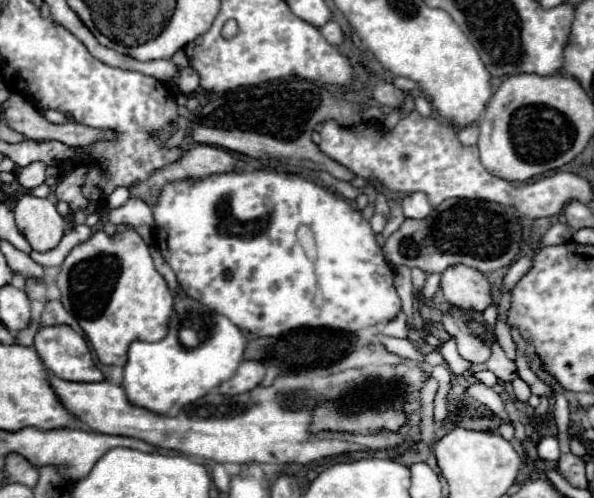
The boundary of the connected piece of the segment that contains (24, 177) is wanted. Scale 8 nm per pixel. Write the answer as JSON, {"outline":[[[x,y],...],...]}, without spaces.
{"outline":[[[34,162],[34,164],[26,166],[26,168],[18,168],[18,170],[16,170],[16,178],[18,178],[18,182],[20,182],[26,190],[32,190],[32,188],[44,184],[44,170],[46,170],[46,164]]]}

